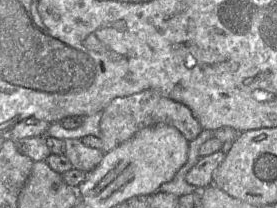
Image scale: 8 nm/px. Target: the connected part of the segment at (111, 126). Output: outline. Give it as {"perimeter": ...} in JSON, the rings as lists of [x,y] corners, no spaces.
{"perimeter":[[[148,89],[129,96],[117,97],[104,108],[100,120],[102,152],[109,152],[130,140],[143,128],[158,123],[174,126],[188,141],[194,140],[203,130],[188,106],[174,101],[156,90]]]}

